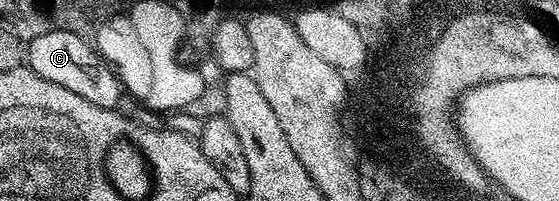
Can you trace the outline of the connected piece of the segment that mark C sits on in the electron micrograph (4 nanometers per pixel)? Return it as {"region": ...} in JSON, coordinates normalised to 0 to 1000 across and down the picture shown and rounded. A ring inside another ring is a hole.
{"region":[[[98,144],[54,204],[50,328],[79,383],[79,403],[100,403],[100,423],[114,423],[114,443],[143,463],[143,483],[150,483],[150,502],[165,502],[165,522],[209,537],[211,493],[222,468],[222,438],[197,318],[156,199],[129,159]]]}

